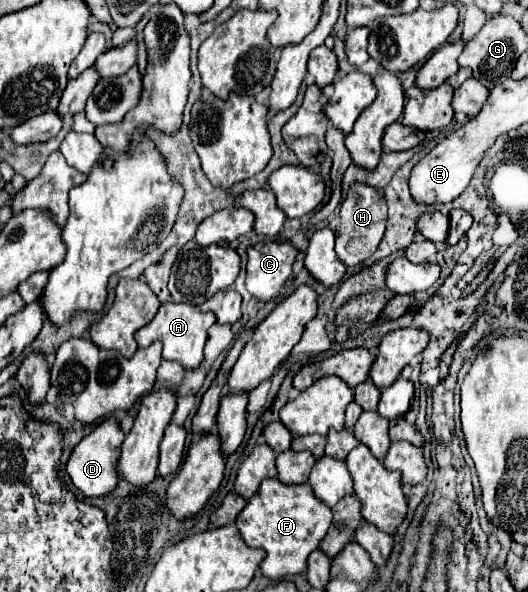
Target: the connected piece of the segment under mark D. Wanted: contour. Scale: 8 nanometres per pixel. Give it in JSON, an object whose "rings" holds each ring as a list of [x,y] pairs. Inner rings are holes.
{"rings":[[[108,417],[102,421],[90,435],[86,435],[72,451],[68,459],[68,475],[72,477],[74,485],[86,495],[86,497],[100,497],[112,491],[118,483],[118,459],[120,459],[120,445],[124,441],[124,431],[120,423],[114,417]]]}

